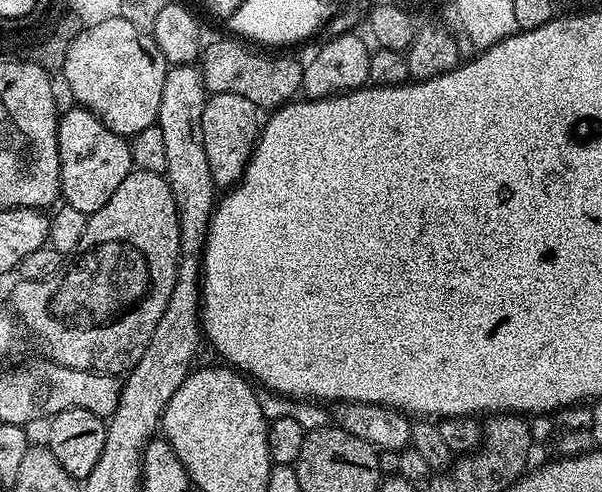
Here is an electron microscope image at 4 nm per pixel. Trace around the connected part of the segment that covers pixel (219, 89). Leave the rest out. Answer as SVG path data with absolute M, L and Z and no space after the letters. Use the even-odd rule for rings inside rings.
M237 39L213 41L204 46L199 54L201 81L210 94L234 93L251 99L261 111L280 109L302 92L302 62L293 57L268 57L265 53L252 53L248 44ZM243 44L243 45L240 45Z

